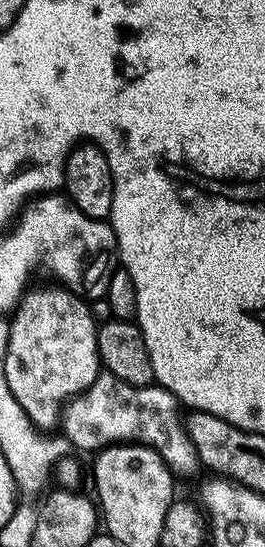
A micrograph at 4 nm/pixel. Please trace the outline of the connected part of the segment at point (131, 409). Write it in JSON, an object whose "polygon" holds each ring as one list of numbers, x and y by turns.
{"polygon":[[99,373,86,391,73,396,60,416,60,431,70,440,71,448,97,453,104,447,137,445,150,447,166,462,175,477,200,471,196,445,187,430,183,408,177,397,163,387,133,387,120,377]]}

